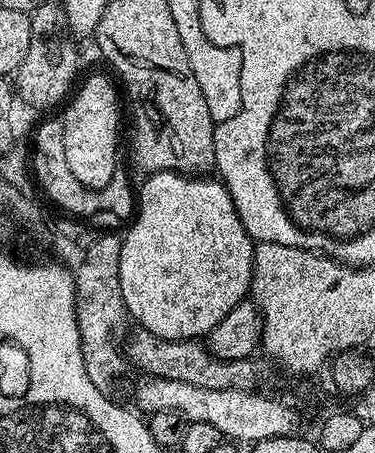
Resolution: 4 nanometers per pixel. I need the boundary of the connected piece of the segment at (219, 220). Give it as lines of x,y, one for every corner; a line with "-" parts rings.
155,171
147,174
146,179
142,183
142,188
137,188
136,191
136,214
133,216
130,228
127,229
126,235
121,236
122,248
120,249
120,293
124,297
124,305
131,320
135,319
137,326
144,331
156,333
156,337
164,337
165,339
185,339
187,341
198,341
203,337
209,336
212,329
216,329
216,325
220,325
220,321
224,321
224,317
228,317
228,313
232,313
232,309
236,309
236,305
243,302
250,294
250,278
252,277
252,261
254,260
254,245
255,240
251,239
250,234
244,229
244,225
240,221
240,217
234,208
232,197
226,191
226,186
214,177
191,177
188,175
177,175
175,171

